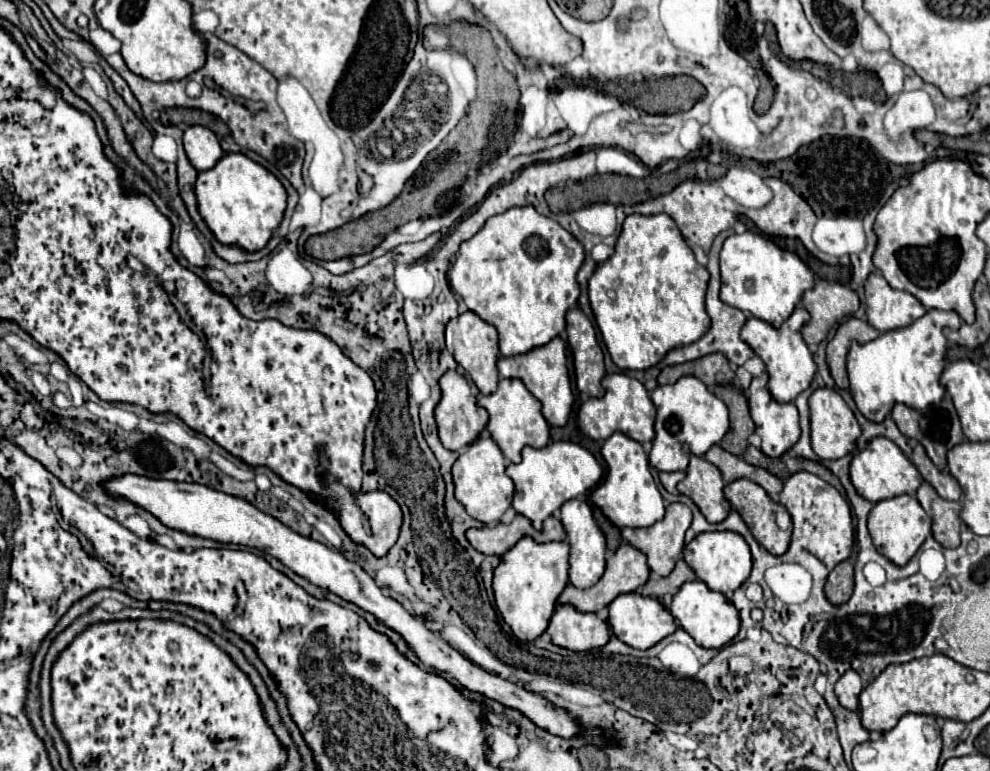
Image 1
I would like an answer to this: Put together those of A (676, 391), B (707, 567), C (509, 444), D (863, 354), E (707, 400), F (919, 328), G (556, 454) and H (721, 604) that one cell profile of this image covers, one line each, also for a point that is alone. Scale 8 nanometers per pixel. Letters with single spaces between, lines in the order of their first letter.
A E
B
C
D F
G
H

